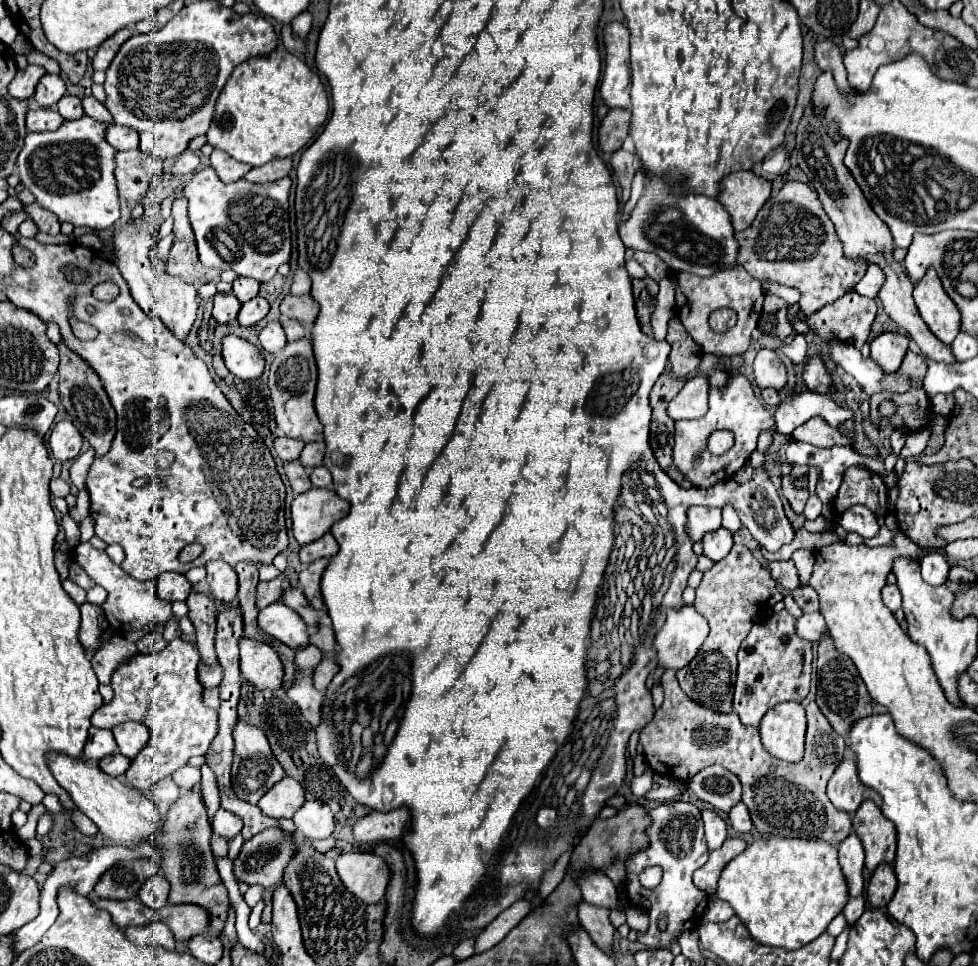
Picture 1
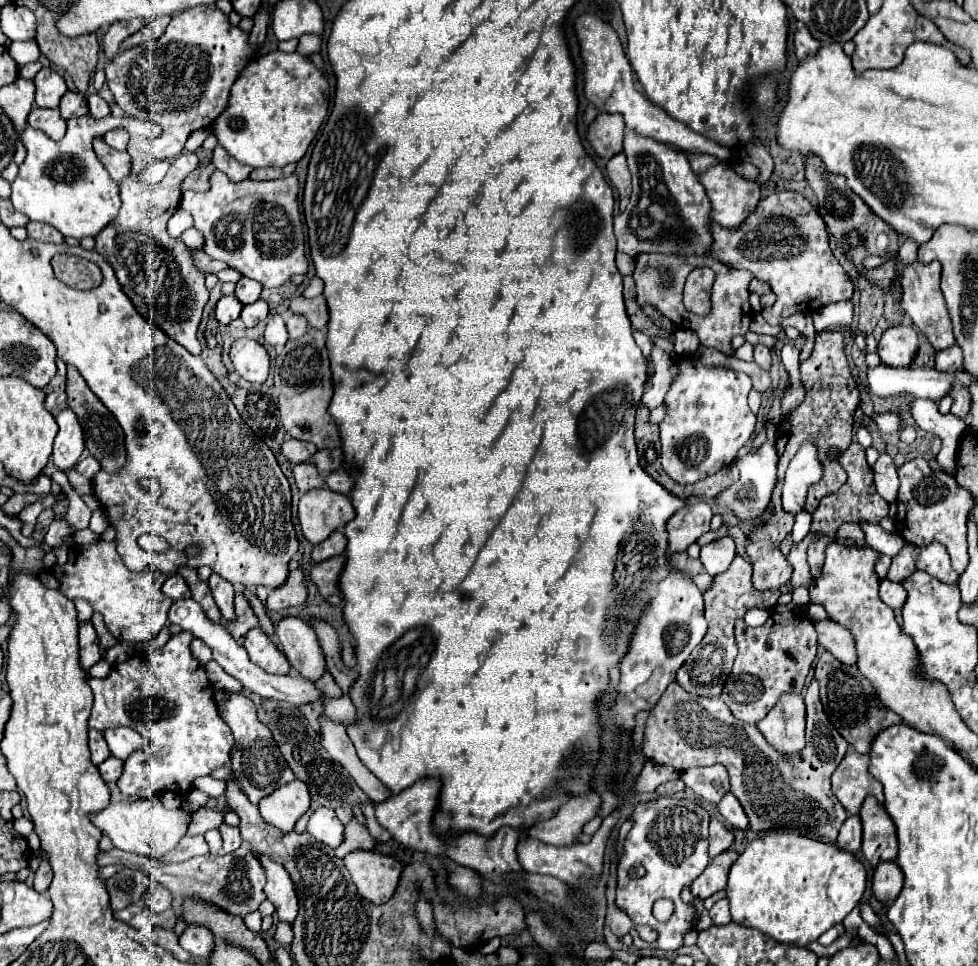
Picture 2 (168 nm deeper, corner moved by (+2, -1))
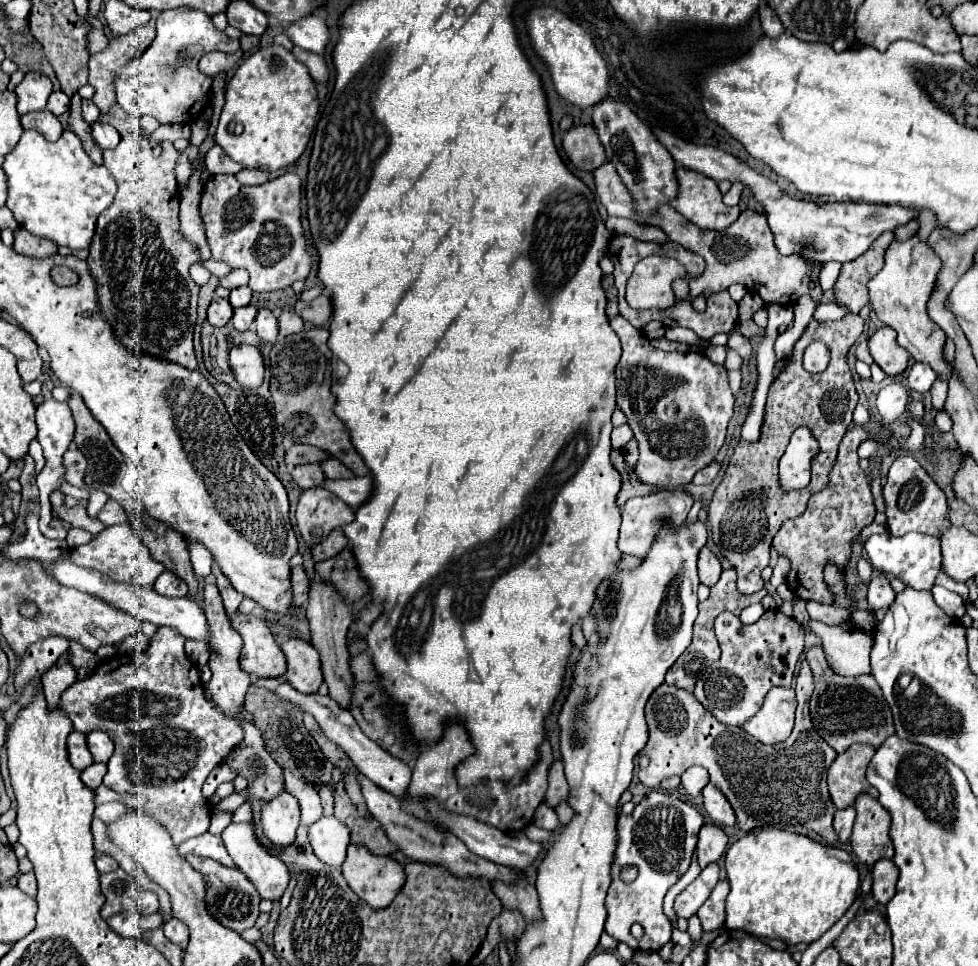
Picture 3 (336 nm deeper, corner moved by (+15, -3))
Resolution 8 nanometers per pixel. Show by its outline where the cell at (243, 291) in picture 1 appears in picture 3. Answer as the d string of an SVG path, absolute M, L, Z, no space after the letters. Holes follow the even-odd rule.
M242 286L242 288L234 288L232 292L230 292L230 304L234 306L234 308L238 308L238 306L248 306L250 304L250 298L252 298L252 290L248 288L248 286Z

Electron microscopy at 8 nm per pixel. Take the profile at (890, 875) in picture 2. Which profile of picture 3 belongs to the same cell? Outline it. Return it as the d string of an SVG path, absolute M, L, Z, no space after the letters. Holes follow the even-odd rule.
M878 860L874 864L874 886L872 886L872 896L878 904L888 904L892 896L896 894L896 882L898 882L898 868L892 860Z

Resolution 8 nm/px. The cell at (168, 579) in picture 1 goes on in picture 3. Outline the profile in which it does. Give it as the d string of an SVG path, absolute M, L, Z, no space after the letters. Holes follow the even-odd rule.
M168 570L156 580L154 590L162 596L186 596L188 594L188 586L184 584L184 580L180 580L174 572L168 572Z

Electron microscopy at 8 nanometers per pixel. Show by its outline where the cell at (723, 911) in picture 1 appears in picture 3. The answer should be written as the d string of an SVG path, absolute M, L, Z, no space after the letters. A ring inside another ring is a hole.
M720 880L710 898L700 906L700 910L696 912L698 918L700 918L700 924L702 924L702 930L704 932L712 932L712 930L718 930L724 926L724 920L726 920L726 912L724 912L724 902L726 902L726 896L730 892L730 884L728 880Z

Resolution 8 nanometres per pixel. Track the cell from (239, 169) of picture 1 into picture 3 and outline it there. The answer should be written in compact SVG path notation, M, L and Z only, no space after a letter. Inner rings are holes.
M214 144L206 154L206 170L212 176L214 174L236 174L242 170L242 164L230 160L230 156L218 144Z

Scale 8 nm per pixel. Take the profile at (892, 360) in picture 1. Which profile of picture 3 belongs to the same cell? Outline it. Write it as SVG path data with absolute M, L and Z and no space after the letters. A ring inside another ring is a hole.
M882 326L870 336L870 354L874 362L888 374L898 376L908 366L908 352L896 344L896 332L892 328Z

